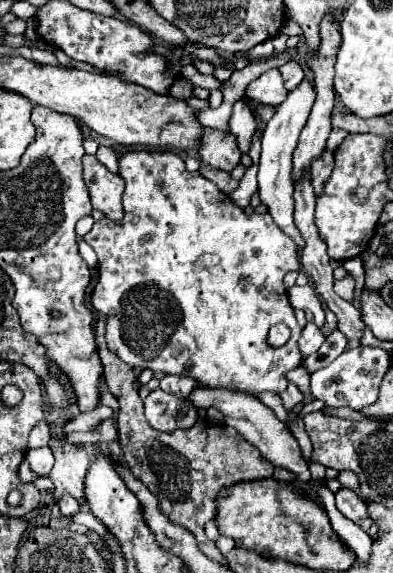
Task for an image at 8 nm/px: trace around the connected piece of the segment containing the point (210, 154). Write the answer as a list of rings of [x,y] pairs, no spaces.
[[[203,128],[201,144],[197,152],[205,164],[225,172],[231,172],[241,160],[237,138],[233,134],[227,134],[223,130],[213,130],[213,128]]]

